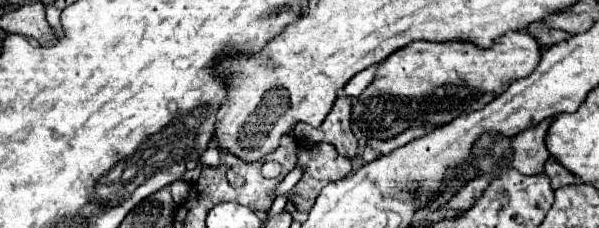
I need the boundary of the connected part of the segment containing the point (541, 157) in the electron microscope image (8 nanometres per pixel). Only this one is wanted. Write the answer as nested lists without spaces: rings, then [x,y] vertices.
[[[546,119],[540,125],[526,129],[524,133],[516,135],[510,141],[512,153],[506,159],[510,161],[512,169],[516,169],[524,175],[536,175],[544,169],[544,163],[550,157],[546,143],[544,143],[544,137],[546,137],[550,123],[552,123],[552,119]]]

